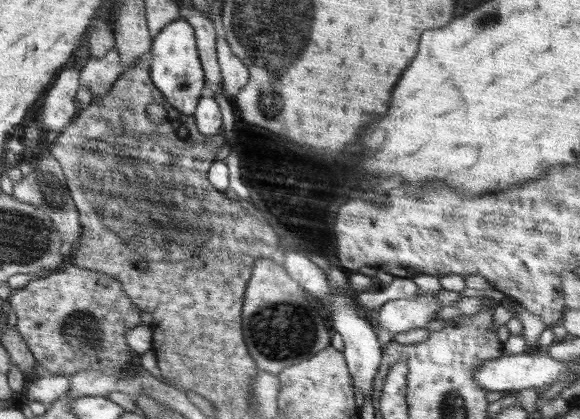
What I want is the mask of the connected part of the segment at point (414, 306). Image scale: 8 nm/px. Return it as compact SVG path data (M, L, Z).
M426 274L412 276L421 293L417 297L389 300L377 309L378 329L387 330L393 336L406 332L411 328L425 327L428 322L437 318L441 304L436 300L439 292L440 279Z

